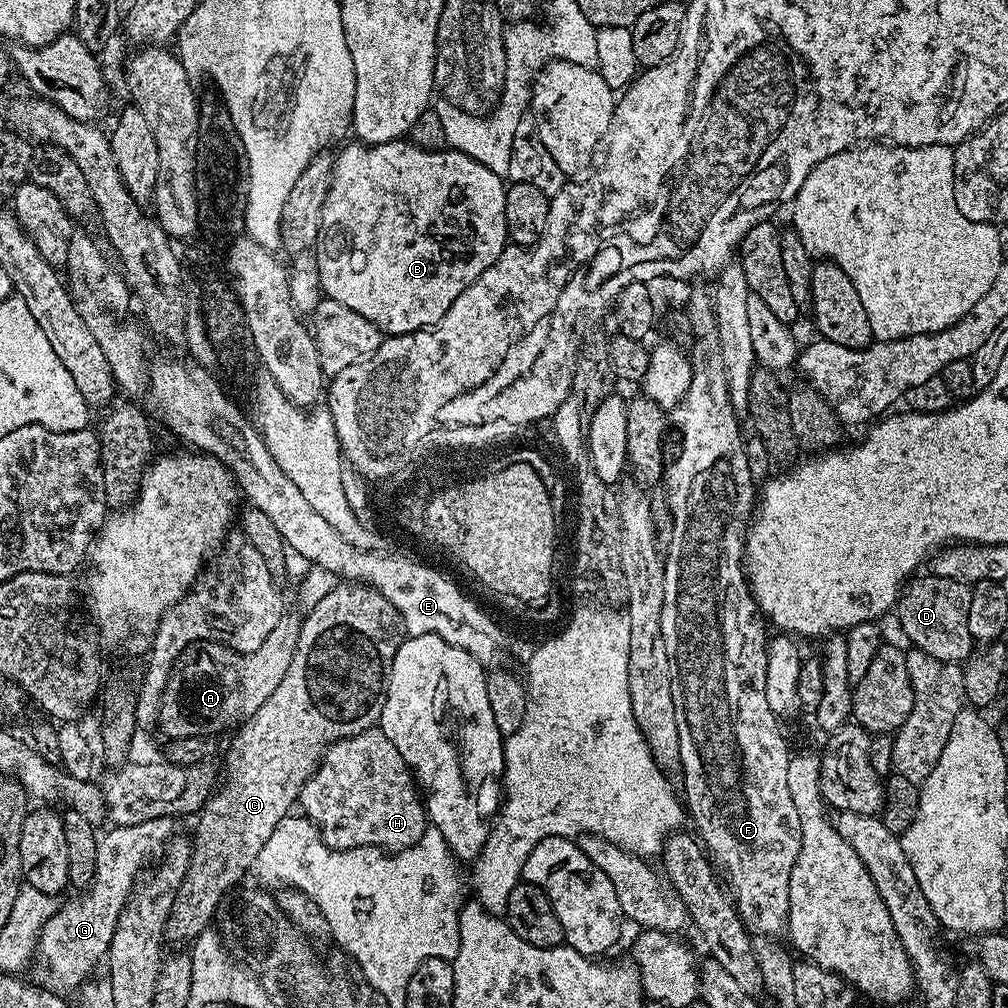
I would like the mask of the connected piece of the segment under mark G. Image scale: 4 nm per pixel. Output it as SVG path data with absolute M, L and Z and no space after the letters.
M159 816L156 820L142 822L141 825L126 826L125 828L113 827L110 831L99 837L96 846L96 869L94 878L87 888L83 889L69 904L61 903L56 913L47 920L39 938L36 939L35 959L40 959L40 980L44 988L57 994L68 994L71 988L79 989L85 983L84 979L96 968L96 963L103 961L108 955L108 947L114 938L114 930L118 926L118 917L124 904L130 899L137 887L136 879L140 871L155 858L165 851L166 845L173 839L173 821L166 816Z

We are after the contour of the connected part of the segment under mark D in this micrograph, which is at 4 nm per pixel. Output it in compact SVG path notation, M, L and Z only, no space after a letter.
M931 574L919 576L917 575L901 591L900 598L894 605L894 613L901 619L903 629L909 634L913 645L919 651L944 662L960 664L974 651L971 643L956 644L959 640L969 639L968 619L972 589L962 582L954 582L954 578L942 578Z

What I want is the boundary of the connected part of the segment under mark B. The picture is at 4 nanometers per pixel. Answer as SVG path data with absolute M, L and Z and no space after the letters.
M404 138L371 146L359 142L351 143L340 153L335 153L332 181L320 215L320 232L316 235L314 255L321 293L329 300L342 302L342 306L350 306L350 310L355 310L362 314L362 318L374 322L374 326L388 336L401 336L407 332L417 332L419 328L430 328L440 321L446 310L450 310L454 298L458 298L458 294L462 294L462 290L466 290L466 286L470 286L470 282L474 282L474 278L478 278L482 270L494 266L502 250L510 243L506 226L505 181L498 174L494 174L494 170L482 166L482 162L455 150L422 150Z

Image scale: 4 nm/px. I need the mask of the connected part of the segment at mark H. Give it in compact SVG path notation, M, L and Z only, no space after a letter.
M379 726L362 730L362 734L354 734L328 747L316 772L304 784L298 804L304 807L301 808L303 815L315 824L328 848L343 850L375 846L394 853L404 848L413 848L424 837L426 808L417 781L408 764Z

